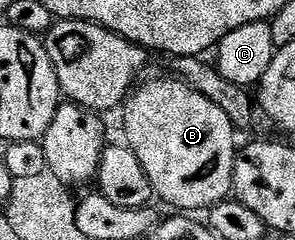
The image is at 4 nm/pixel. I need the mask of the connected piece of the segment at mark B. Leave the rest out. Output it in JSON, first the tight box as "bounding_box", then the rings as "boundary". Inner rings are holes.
{"bounding_box":[124,78,236,213],"boundary":[[[169,78],[154,79],[146,84],[143,82],[127,98],[124,104],[126,146],[132,153],[136,153],[140,165],[144,165],[144,173],[148,173],[148,181],[153,185],[154,194],[159,200],[162,198],[164,202],[171,203],[174,209],[182,213],[205,212],[231,194],[234,185],[236,128],[224,109],[208,101],[204,93],[192,89],[183,79]]]}

